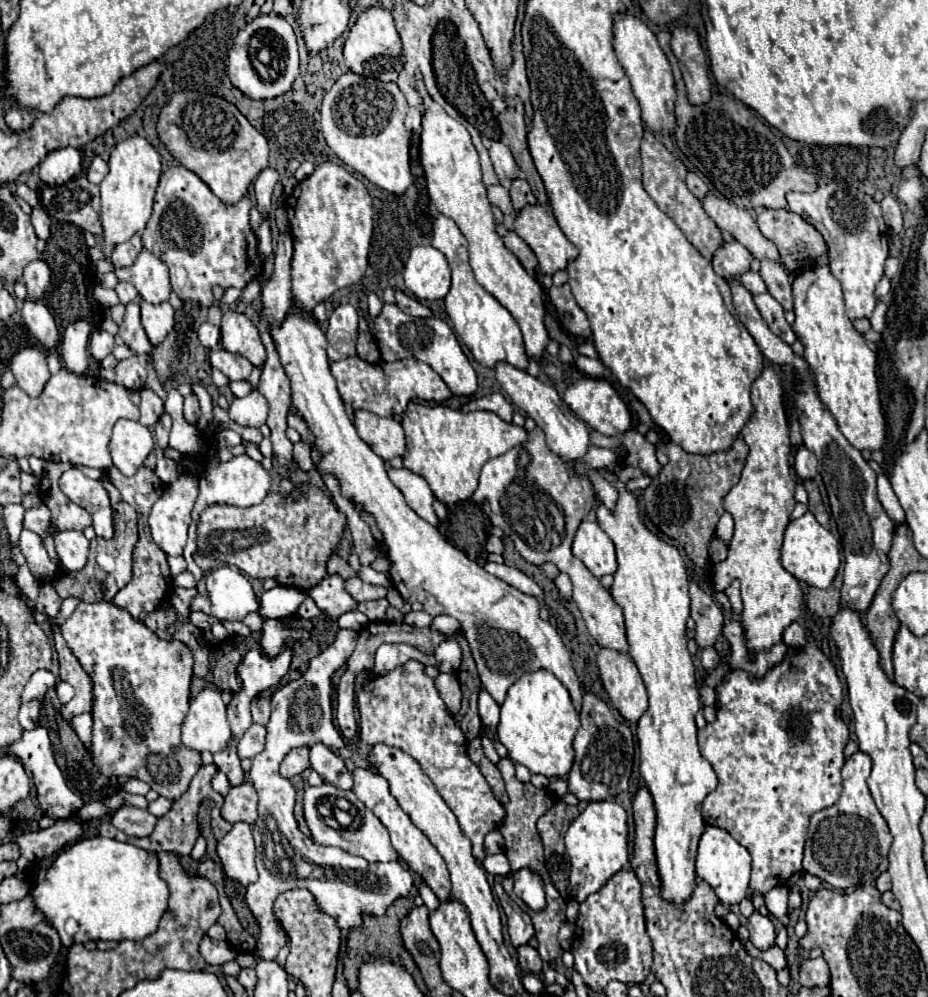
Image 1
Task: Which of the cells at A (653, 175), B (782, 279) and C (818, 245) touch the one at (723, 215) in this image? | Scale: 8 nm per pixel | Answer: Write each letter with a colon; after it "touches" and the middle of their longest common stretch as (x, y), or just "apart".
A: touches (709, 215)
B: touches (772, 260)
C: touches (768, 239)

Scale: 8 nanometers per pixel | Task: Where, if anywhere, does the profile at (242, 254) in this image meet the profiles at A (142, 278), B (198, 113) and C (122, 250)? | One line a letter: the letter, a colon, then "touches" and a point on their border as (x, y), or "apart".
A: touches (163, 263)
B: touches (211, 189)
C: touches (141, 240)

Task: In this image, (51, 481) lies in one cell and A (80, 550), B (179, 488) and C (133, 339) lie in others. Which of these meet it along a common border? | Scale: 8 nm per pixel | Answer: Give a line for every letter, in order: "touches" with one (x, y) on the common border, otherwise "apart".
A: touches (70, 529)
B: apart
C: apart

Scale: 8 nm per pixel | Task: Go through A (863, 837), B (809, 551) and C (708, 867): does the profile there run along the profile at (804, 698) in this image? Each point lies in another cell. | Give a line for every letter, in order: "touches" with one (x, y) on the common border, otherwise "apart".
A: touches (818, 811)
B: apart
C: touches (741, 845)

